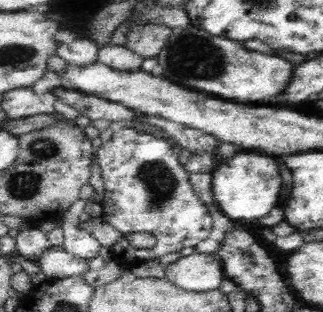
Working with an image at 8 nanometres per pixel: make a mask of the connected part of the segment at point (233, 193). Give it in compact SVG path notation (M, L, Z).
M238 151L231 159L220 160L210 173L213 197L219 209L230 219L239 222L257 223L280 203L282 181L274 156L259 155L259 152Z

